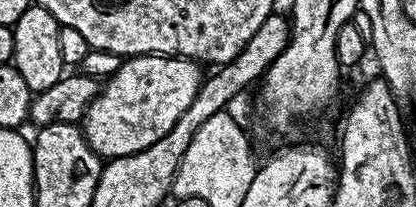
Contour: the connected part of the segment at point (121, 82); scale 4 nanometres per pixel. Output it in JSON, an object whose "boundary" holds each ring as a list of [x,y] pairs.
{"boundary":[[[137,54],[121,62],[124,63],[113,72],[112,79],[101,85],[82,119],[84,139],[104,160],[142,152],[142,148],[150,148],[150,144],[162,140],[178,124],[178,116],[190,108],[202,81],[201,63],[191,58]]]}

